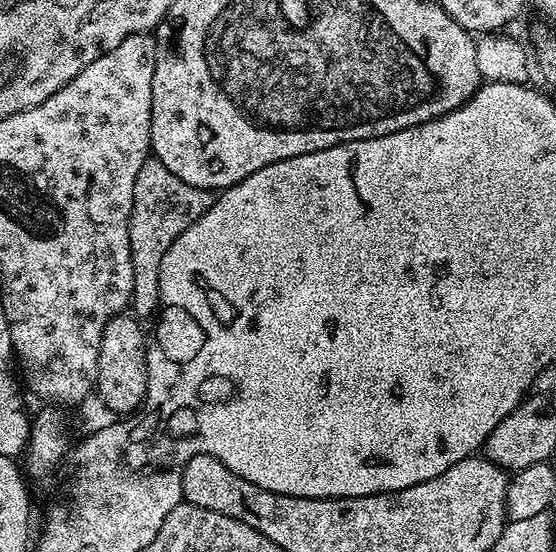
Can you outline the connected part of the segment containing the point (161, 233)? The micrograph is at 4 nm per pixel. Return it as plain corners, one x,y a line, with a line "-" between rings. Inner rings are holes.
148,157
136,173
136,185
132,185
132,213
130,214
130,252
132,253
132,297
129,310
139,320
153,316
160,307
160,261
164,253
213,205
215,192
204,187
188,185
171,173
159,159

